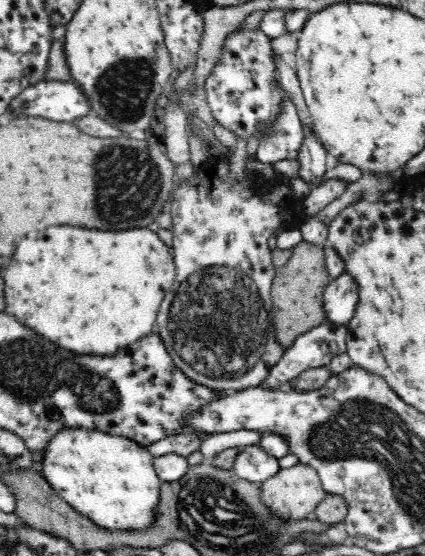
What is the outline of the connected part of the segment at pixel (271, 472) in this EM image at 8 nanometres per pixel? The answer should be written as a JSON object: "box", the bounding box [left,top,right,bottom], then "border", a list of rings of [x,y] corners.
{"box":[231,443,280,485],"border":[[[254,443],[240,447],[231,469],[240,479],[262,485],[279,472],[280,465],[276,458]]]}

